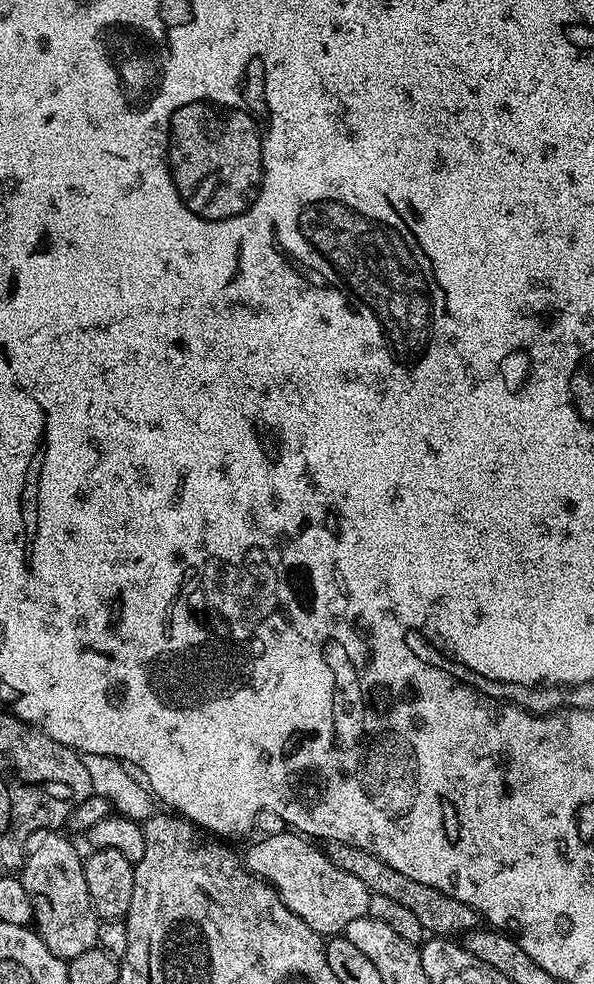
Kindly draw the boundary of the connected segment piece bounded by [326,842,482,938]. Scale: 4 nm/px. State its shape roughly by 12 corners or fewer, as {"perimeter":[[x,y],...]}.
{"perimeter":[[350,844],[327,845],[330,862],[371,894],[407,906],[425,933],[456,938],[482,917],[426,882]]}

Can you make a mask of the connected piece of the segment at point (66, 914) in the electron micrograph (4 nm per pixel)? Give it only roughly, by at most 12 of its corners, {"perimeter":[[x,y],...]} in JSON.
{"perimeter":[[63,831],[23,841],[34,931],[64,961],[97,947],[82,852]]}

